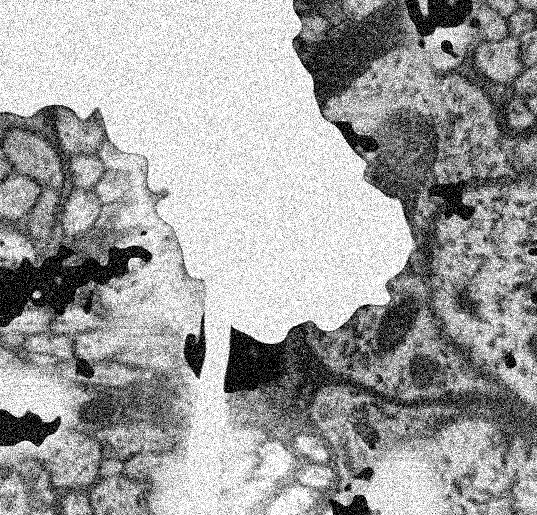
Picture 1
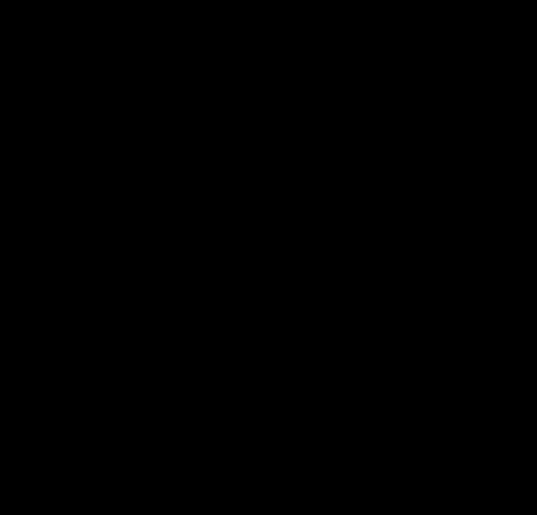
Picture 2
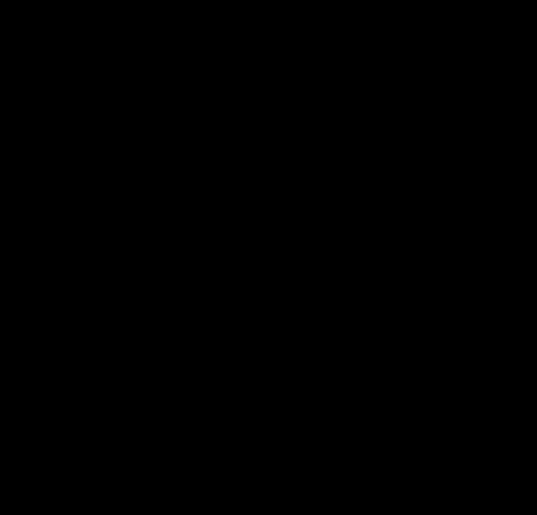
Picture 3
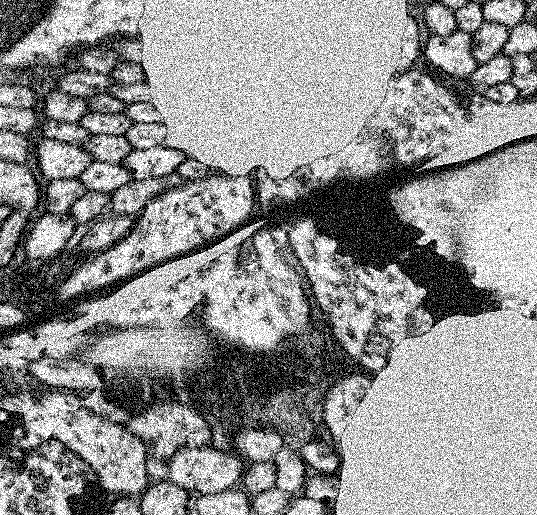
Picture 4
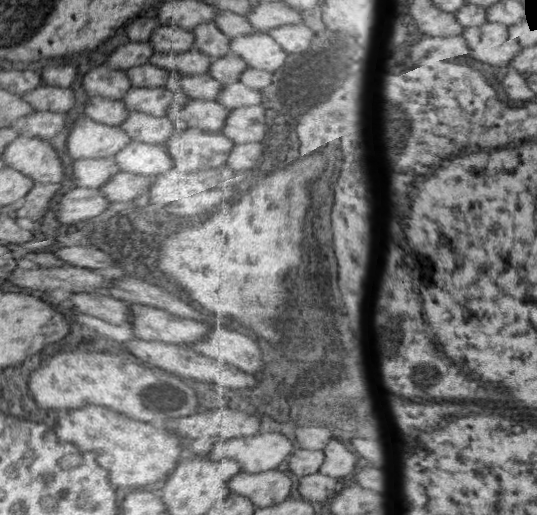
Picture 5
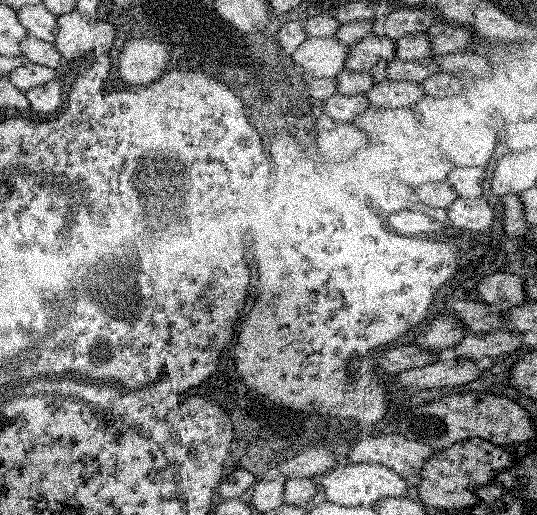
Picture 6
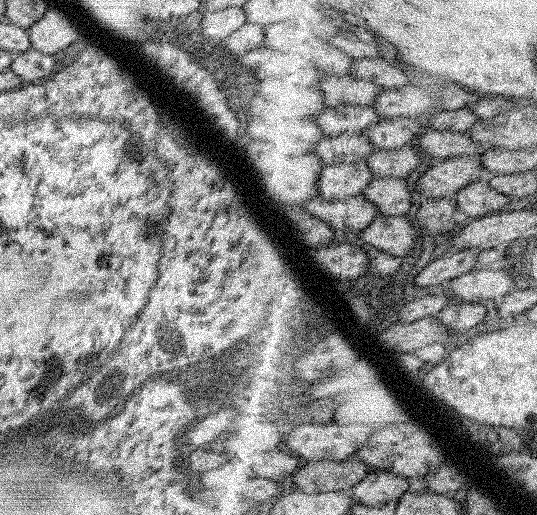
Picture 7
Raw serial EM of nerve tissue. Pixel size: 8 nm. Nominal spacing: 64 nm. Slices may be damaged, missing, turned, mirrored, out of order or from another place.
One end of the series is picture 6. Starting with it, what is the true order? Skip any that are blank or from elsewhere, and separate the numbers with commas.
6, 4, 1, 5, 7

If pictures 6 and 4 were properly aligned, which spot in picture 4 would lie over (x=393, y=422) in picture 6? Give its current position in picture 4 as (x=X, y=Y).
(x=149, y=386)

